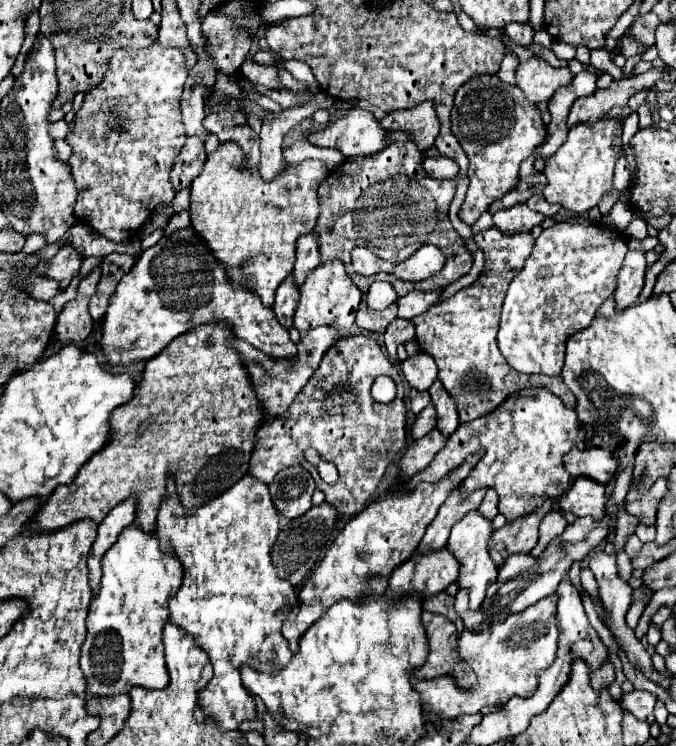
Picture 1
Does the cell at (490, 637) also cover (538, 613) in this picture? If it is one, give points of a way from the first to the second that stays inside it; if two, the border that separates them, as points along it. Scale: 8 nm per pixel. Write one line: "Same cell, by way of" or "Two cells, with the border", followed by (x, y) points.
Same cell, by way of (514, 625)

